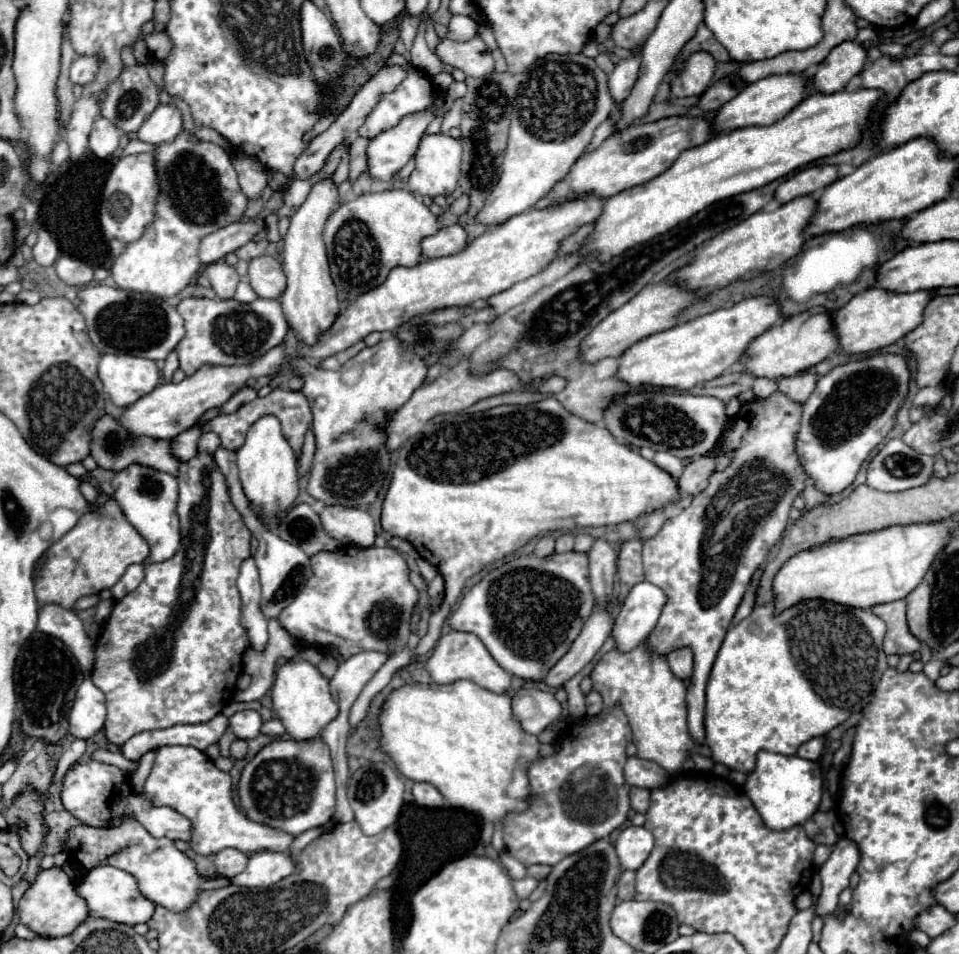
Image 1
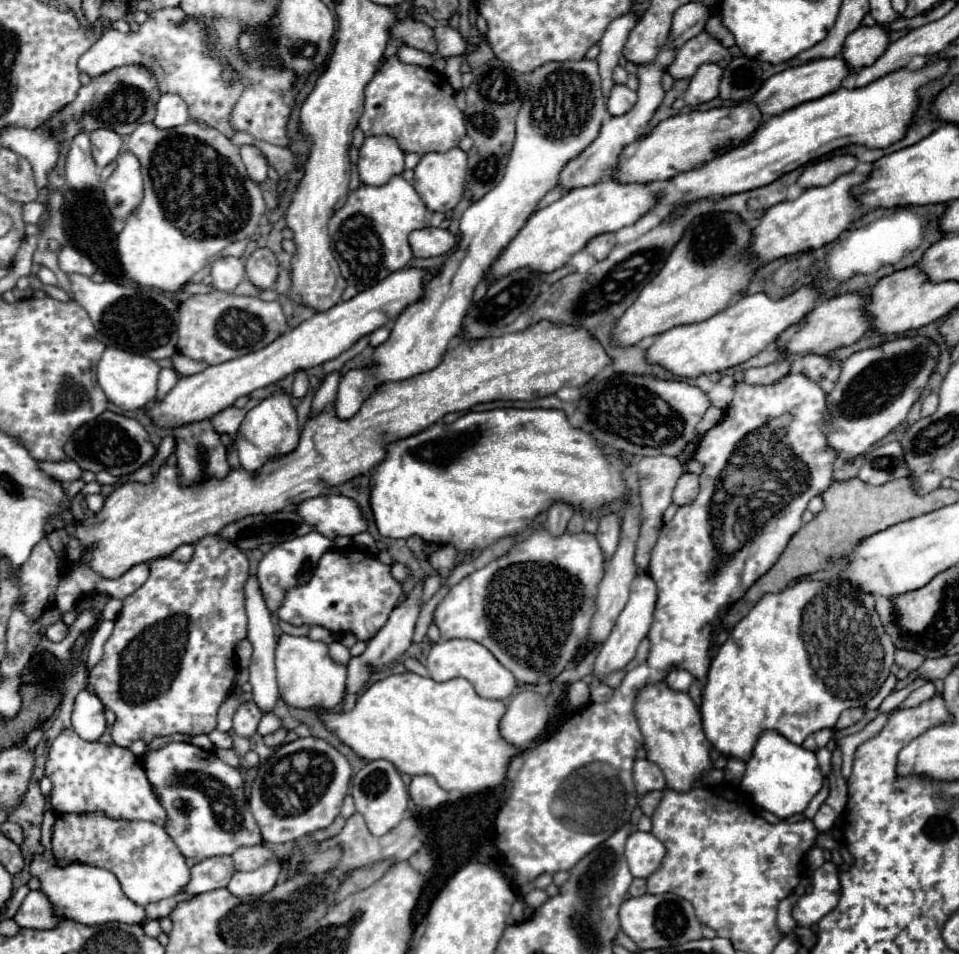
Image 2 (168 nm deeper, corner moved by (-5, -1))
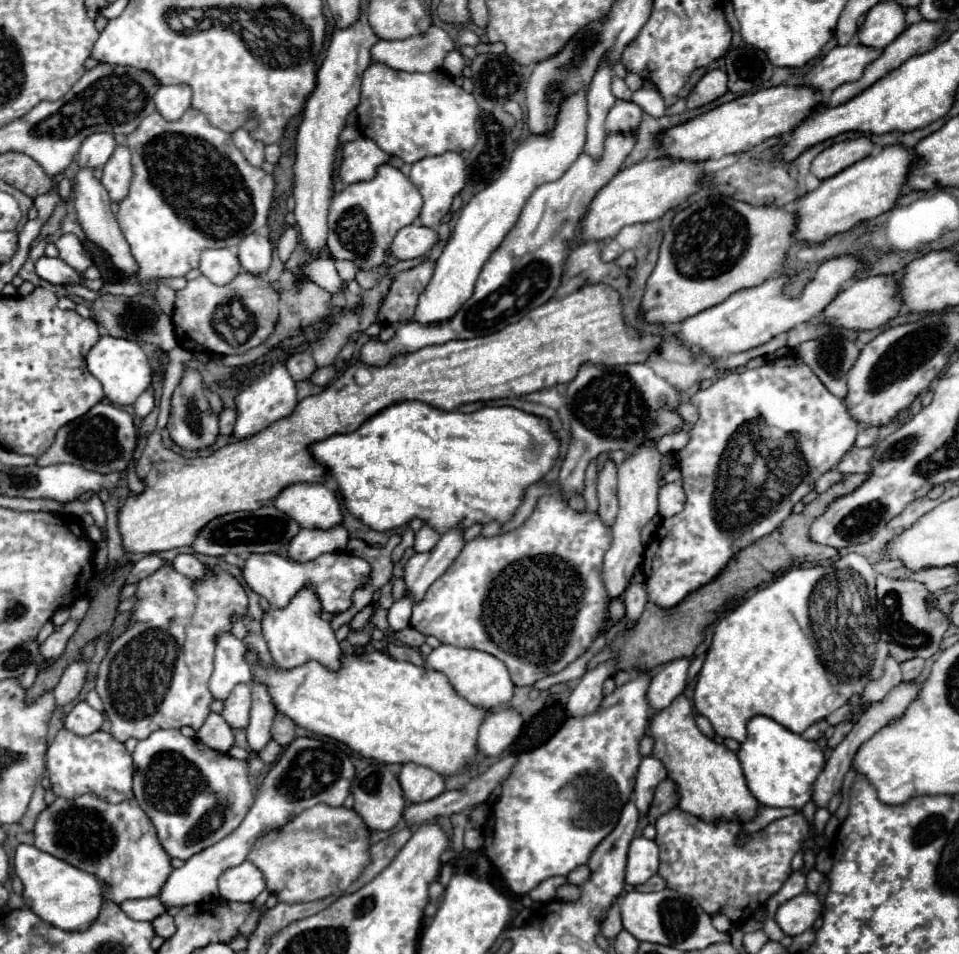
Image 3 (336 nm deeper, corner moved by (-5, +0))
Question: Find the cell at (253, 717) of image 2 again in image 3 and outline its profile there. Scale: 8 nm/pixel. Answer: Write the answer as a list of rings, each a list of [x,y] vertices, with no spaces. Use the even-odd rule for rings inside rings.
[[[236,685],[224,701],[224,721],[234,729],[244,729],[250,721],[250,685]]]

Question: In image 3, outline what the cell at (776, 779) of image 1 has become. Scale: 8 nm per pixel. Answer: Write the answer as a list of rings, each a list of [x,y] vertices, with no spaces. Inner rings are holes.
[[[756,715],[746,723],[746,741],[740,743],[738,759],[750,793],[766,807],[794,807],[802,809],[810,801],[812,783],[824,769],[826,753],[810,739],[788,731],[770,717]]]

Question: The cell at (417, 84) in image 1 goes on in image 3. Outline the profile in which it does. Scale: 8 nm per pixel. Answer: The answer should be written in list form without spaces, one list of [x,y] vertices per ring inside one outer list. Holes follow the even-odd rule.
[[[372,63],[362,75],[362,93],[356,107],[358,129],[390,157],[416,163],[446,151],[470,151],[476,145],[476,105],[474,95],[458,87],[444,71],[404,73]]]

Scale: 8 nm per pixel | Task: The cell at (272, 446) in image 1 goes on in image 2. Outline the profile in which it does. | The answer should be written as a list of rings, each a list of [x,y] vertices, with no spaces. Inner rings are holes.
[[[276,392],[270,398],[262,400],[256,408],[252,408],[244,422],[240,424],[238,436],[236,436],[236,450],[240,456],[240,464],[244,470],[248,470],[252,476],[258,476],[260,468],[274,458],[286,456],[288,452],[296,450],[296,444],[300,440],[298,434],[298,420],[296,410],[290,404],[290,398],[286,392]]]

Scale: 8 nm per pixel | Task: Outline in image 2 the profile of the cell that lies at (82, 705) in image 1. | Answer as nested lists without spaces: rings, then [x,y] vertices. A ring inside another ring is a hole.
[[[82,690],[76,696],[74,712],[72,712],[72,728],[82,740],[98,740],[106,730],[106,718],[104,718],[104,704],[98,696],[90,694],[88,690]]]

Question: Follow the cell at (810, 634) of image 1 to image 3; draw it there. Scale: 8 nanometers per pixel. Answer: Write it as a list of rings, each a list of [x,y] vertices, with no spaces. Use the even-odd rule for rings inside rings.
[[[846,553],[838,561],[834,561],[832,565],[826,565],[826,567],[820,567],[820,565],[816,565],[816,567],[794,567],[794,569],[786,571],[784,575],[780,575],[778,579],[770,581],[768,587],[762,587],[762,589],[754,591],[752,595],[746,597],[746,601],[742,601],[734,609],[726,611],[714,625],[712,643],[706,651],[702,671],[698,673],[698,681],[696,681],[696,689],[694,689],[694,707],[696,707],[696,711],[700,715],[708,717],[708,721],[712,723],[714,731],[720,737],[724,737],[724,739],[730,737],[730,739],[736,739],[738,743],[742,743],[746,739],[746,723],[754,715],[772,717],[780,725],[784,725],[786,729],[790,729],[794,733],[804,733],[804,729],[808,729],[812,723],[820,721],[820,719],[826,719],[832,711],[846,705],[848,699],[854,693],[860,693],[870,679],[876,679],[876,677],[882,675],[882,665],[884,665],[884,659],[888,655],[888,645],[880,639],[880,631],[878,631],[874,581],[876,581],[876,569],[868,563],[868,559],[858,555],[858,553]]]

